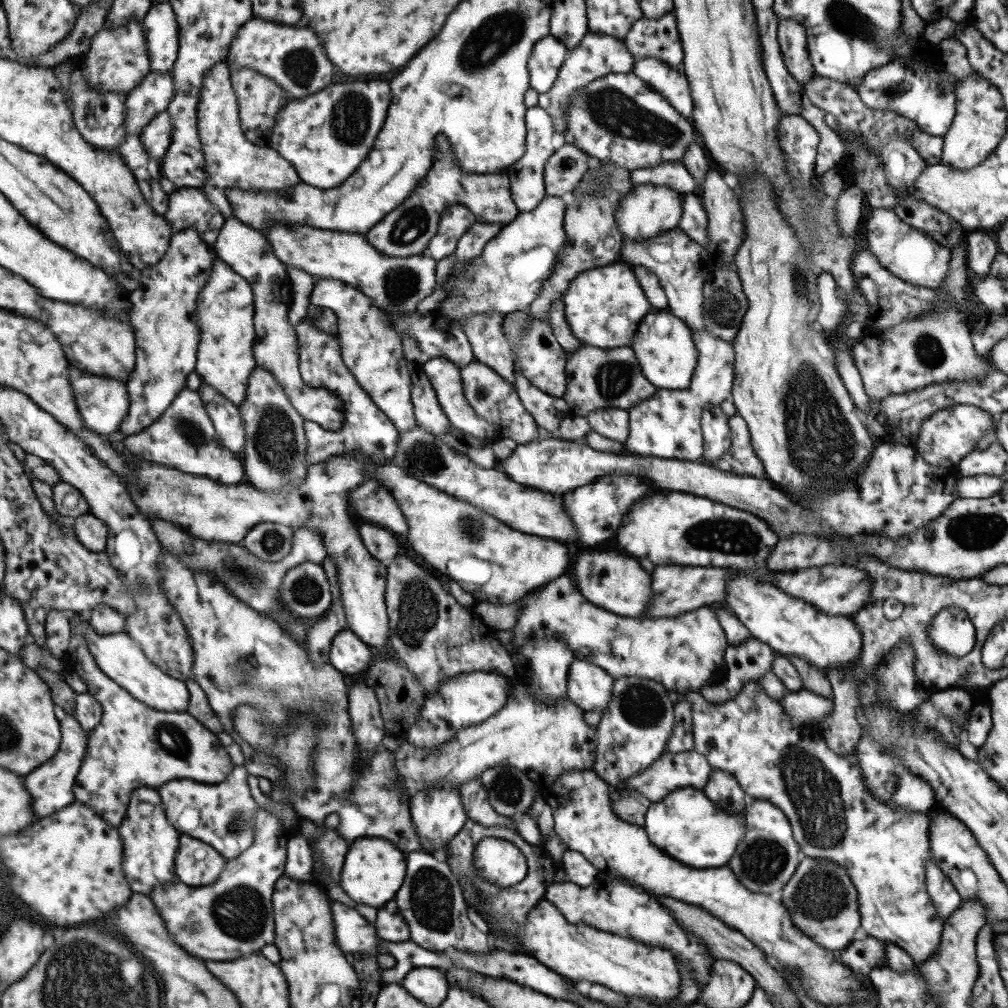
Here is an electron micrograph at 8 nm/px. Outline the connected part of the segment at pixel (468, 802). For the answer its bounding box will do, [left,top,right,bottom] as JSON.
[459,778,516,830]

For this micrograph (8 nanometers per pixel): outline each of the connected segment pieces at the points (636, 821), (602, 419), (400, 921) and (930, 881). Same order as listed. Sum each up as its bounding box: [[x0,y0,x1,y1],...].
[[609,786,650,826],[585,409,628,444],[375,899,410,941],[925,860,962,919]]

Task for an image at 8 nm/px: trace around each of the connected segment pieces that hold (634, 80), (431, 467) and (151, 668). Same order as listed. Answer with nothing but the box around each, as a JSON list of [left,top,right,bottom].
[[562,72,694,170],[391,424,577,543],[82,623,188,712]]

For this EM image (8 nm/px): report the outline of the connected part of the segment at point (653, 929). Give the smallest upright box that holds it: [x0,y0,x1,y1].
[543,875,714,990]

